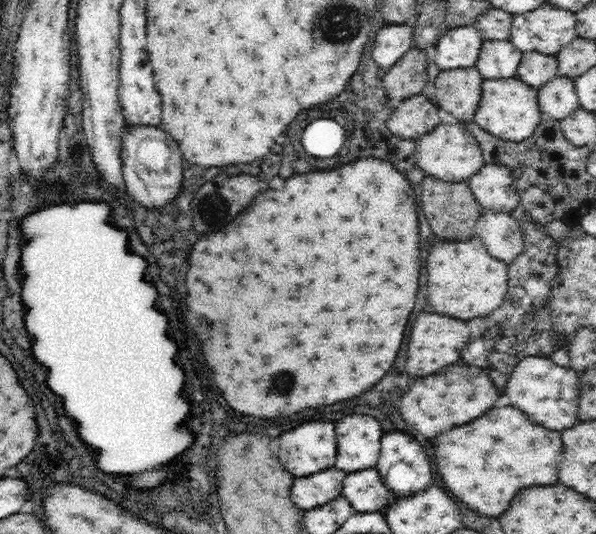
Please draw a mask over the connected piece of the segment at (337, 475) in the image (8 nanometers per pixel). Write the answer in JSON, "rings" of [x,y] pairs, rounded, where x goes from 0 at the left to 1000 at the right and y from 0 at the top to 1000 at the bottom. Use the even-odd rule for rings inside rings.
{"rings":[[[560,871],[513,893],[495,893],[488,912],[488,933],[507,957],[542,948],[574,925],[581,888]]]}

